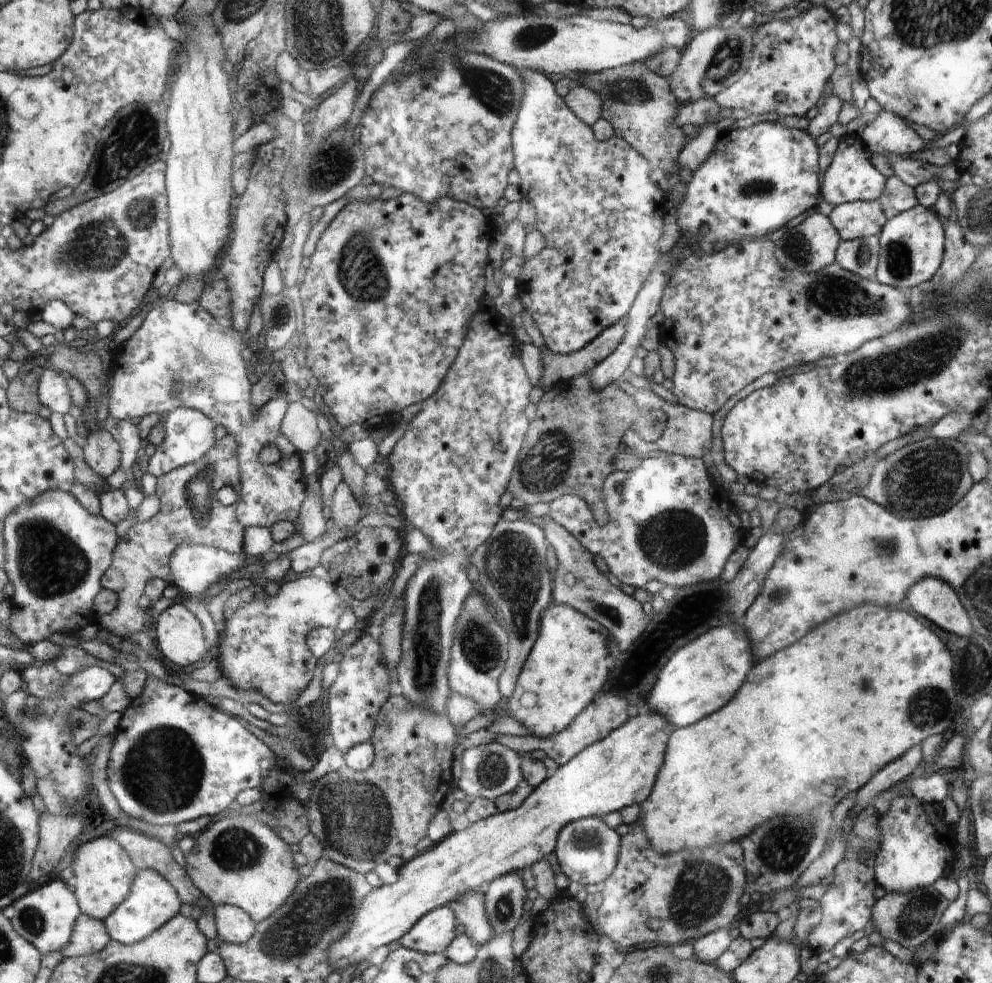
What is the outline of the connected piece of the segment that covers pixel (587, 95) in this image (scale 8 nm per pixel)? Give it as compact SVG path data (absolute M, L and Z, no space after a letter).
M575 82L571 86L570 92L564 96L564 100L566 107L590 128L592 128L592 124L596 123L596 120L601 118L602 102L600 96L594 90L590 90L580 83Z

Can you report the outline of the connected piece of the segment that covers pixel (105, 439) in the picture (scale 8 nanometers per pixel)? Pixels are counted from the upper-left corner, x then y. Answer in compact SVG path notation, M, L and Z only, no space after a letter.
M102 427L90 432L87 439L83 448L86 464L107 479L121 466L120 444Z

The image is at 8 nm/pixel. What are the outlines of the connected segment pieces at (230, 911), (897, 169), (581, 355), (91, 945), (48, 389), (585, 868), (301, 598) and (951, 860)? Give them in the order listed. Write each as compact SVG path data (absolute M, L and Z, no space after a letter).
M216 905L212 911L215 934L220 942L246 944L256 933L256 924L241 907Z
M908 156L893 157L889 160L893 175L900 178L904 184L916 189L920 184L928 182L928 180L935 180L944 178L952 180L952 182L959 180L960 173L957 170L956 163L953 162L949 166L938 167L922 162L922 160L912 160Z
M628 316L620 318L614 322L614 325L602 330L599 337L594 338L594 341L591 341L585 349L578 350L577 353L560 356L549 349L542 349L544 374L538 386L546 392L554 388L558 381L587 375L620 345L626 334L626 322L628 322Z
M81 913L76 920L72 938L61 954L68 958L90 956L104 950L110 942L104 922Z
M45 370L40 381L40 401L48 407L52 413L59 412L65 415L72 404L70 390L66 385L64 374L58 374L54 370Z
M589 817L570 822L560 830L557 849L554 850L562 873L578 884L598 884L605 882L617 869L620 857L621 836L616 830L606 826L602 818Z
M312 574L296 576L280 584L280 590L272 598L262 598L256 602L246 604L240 608L230 622L225 621L226 631L219 636L218 663L222 677L228 678L236 688L240 690L256 690L266 700L275 704L288 704L290 700L296 700L300 692L308 686L312 680L316 658L310 654L306 638L313 629L326 627L337 629L340 616L349 608L349 602L344 602L340 594L336 592L336 586L326 580L315 577Z
M907 793L894 798L888 804L888 812L878 814L878 836L880 836L880 850L876 852L876 862L874 862L875 880L877 885L882 886L887 892L912 892L916 888L928 888L934 882L944 876L946 868L957 867L959 864L958 848L956 838L956 826L946 824L942 816L942 804L940 802L923 802Z

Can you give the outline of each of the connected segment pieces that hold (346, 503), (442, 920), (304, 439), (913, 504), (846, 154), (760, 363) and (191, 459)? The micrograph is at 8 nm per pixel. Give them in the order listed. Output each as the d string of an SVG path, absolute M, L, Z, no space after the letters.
M343 481L338 484L334 492L331 510L331 519L340 528L356 528L363 517L358 500L352 496L350 488Z
M448 905L427 913L405 935L400 938L401 947L422 953L445 953L449 949L450 942L456 937L458 927L457 916Z
M300 401L292 402L289 413L285 415L285 419L281 424L280 432L302 452L314 451L314 448L318 446L318 442L322 440L315 414Z
M924 438L921 442L904 446L904 448L896 450L894 454L882 458L880 462L875 462L872 476L858 494L872 500L878 506L882 506L884 510L900 518L916 520L916 518L930 518L943 514L954 504L957 504L975 484L968 472L968 458L970 456L971 446L960 443L958 439Z
M852 133L852 136L847 134L839 140L832 162L822 178L824 178L822 180L822 200L832 206L855 201L878 201L884 193L887 180L881 170L876 170L870 164L858 133Z
M744 238L714 254L695 256L690 252L684 262L676 264L661 300L665 323L658 332L661 342L669 343L677 365L672 374L672 394L680 405L715 414L731 397L764 374L780 373L790 366L816 362L825 356L850 354L866 342L898 330L913 318L908 296L906 291L846 271L836 262L820 272L798 274L796 270L784 270L776 264L774 244L762 238Z
M178 408L173 413L163 417L164 440L156 446L156 452L147 458L148 463L144 466L145 472L158 476L170 473L183 465L194 464L200 461L215 445L218 444L218 424L214 424L208 415L200 410L190 408Z

